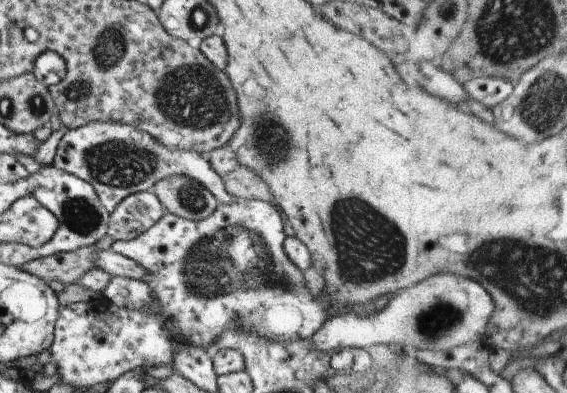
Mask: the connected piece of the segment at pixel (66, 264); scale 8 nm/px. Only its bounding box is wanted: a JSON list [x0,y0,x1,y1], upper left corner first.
[21,245,99,286]

